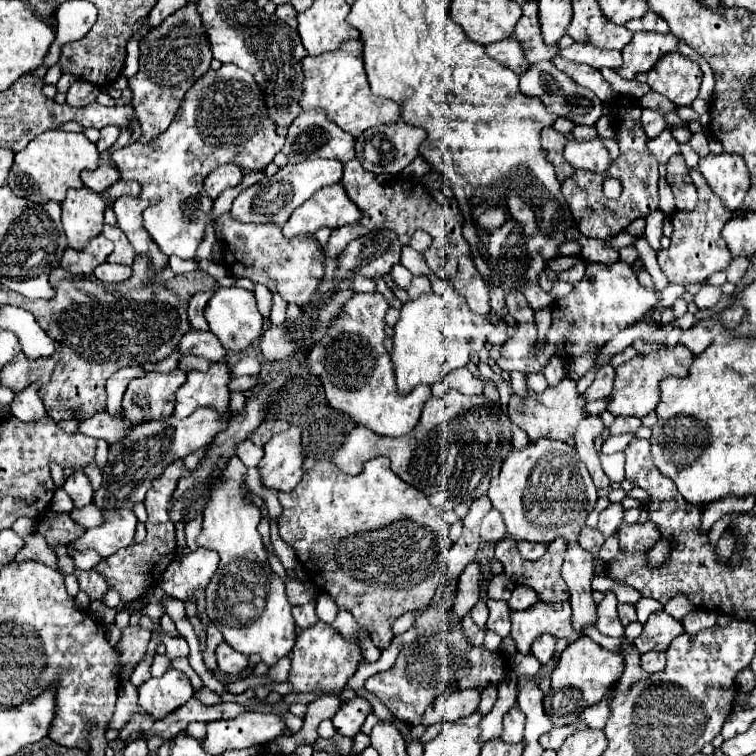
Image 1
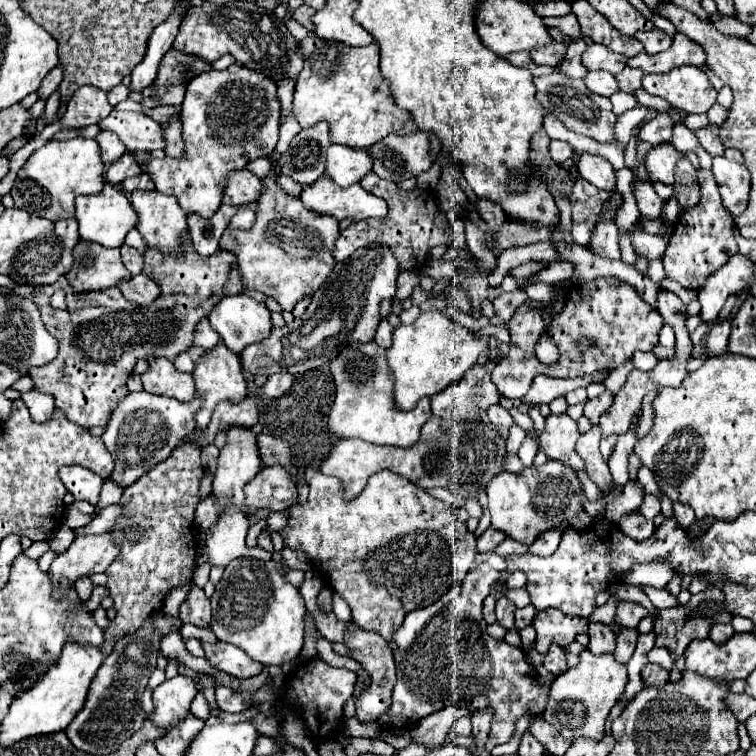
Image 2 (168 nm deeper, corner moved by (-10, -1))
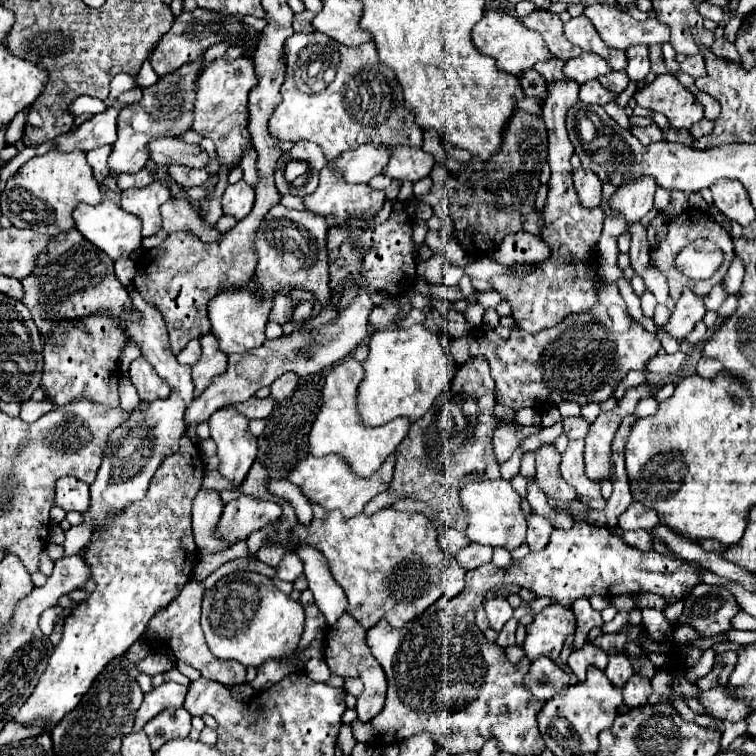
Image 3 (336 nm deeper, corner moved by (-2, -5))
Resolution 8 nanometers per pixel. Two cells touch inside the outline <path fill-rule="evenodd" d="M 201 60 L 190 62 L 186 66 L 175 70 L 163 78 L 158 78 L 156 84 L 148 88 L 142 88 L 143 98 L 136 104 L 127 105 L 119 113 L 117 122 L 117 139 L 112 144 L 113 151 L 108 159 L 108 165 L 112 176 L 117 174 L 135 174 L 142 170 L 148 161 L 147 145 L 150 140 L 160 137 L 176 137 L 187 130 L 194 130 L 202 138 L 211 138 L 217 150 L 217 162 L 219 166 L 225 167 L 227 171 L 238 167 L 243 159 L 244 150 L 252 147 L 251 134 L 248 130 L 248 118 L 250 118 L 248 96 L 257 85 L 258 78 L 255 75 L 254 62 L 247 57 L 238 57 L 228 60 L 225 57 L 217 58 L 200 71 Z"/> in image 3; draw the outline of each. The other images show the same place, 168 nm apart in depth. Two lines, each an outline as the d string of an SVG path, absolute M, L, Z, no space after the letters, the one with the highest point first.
M220 57L198 73L190 130L194 130L202 138L211 138L217 150L217 162L227 171L238 167L243 159L244 150L252 147L251 134L248 130L250 118L248 96L257 83L254 62L247 57L238 57L232 61Z
M201 60L190 62L163 78L156 84L142 88L143 98L136 104L127 105L119 113L117 122L117 139L112 144L113 151L108 159L112 176L117 174L135 174L142 170L148 161L147 145L150 140L160 137L176 137L191 128L192 109L196 97L196 80Z

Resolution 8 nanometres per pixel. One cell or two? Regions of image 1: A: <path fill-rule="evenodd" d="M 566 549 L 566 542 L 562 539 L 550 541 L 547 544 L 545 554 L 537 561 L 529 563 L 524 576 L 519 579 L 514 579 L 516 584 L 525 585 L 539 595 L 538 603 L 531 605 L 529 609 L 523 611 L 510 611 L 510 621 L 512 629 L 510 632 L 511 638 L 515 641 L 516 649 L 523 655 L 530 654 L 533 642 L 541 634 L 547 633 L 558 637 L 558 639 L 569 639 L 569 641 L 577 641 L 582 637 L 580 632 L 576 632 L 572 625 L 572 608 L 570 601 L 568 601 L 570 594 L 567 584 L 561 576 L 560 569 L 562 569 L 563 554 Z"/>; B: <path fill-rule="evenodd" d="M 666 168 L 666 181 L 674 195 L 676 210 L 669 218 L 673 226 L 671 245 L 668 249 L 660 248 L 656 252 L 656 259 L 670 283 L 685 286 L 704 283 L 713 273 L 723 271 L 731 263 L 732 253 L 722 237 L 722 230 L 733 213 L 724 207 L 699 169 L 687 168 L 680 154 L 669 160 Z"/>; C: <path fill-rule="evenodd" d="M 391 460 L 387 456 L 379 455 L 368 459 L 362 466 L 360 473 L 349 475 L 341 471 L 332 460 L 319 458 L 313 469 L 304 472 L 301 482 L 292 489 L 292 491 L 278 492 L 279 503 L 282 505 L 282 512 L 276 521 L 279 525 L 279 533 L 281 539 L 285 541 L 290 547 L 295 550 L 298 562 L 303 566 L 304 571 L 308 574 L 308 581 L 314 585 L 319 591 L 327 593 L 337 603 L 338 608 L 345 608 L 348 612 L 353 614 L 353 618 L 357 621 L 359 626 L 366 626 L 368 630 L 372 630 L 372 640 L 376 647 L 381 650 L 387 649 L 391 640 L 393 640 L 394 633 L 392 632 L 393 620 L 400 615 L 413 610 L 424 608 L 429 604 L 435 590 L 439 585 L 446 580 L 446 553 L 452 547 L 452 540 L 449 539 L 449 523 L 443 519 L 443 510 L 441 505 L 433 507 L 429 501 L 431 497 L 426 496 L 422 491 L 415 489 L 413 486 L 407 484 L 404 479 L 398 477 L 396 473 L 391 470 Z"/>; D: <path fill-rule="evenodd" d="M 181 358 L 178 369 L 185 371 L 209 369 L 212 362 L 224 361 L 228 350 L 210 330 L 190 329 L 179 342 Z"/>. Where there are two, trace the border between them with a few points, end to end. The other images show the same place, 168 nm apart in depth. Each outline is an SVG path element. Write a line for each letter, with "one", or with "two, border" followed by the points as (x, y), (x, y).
A: two, border (540, 600), (553, 603), (559, 600), (567, 600)
B: two, border (689, 169), (688, 175), (697, 194), (696, 205), (686, 211), (676, 210)
C: one
D: two, border (182, 356), (190, 352), (193, 355), (207, 358), (211, 362)

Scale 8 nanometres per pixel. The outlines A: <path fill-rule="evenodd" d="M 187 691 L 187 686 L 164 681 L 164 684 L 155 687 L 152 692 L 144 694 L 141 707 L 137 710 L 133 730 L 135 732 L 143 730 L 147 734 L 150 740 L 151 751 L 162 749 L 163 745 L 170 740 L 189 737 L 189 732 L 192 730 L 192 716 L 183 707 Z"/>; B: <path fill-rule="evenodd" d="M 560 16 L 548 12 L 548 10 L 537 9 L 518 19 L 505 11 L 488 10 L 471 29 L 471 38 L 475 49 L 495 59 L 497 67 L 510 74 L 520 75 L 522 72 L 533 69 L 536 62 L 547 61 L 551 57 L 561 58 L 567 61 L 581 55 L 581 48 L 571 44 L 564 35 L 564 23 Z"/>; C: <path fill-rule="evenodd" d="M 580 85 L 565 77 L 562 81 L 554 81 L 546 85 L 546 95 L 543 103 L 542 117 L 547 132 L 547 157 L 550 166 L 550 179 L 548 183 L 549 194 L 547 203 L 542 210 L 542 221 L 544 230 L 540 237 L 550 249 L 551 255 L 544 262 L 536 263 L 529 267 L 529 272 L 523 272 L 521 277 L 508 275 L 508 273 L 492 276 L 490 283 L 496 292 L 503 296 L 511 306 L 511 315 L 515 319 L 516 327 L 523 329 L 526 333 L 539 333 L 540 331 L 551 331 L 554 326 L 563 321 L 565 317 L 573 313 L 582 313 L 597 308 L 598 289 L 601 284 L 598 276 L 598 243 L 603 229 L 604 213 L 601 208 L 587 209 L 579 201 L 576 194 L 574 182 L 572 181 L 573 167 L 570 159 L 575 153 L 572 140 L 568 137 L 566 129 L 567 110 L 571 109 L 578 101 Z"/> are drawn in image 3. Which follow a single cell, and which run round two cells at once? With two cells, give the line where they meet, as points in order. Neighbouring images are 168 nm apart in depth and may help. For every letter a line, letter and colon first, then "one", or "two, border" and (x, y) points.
A: two, border (182, 707), (164, 709), (142, 729)
B: two, border (521, 19), (520, 21), (525, 26), (535, 30), (542, 37), (552, 56)
C: one

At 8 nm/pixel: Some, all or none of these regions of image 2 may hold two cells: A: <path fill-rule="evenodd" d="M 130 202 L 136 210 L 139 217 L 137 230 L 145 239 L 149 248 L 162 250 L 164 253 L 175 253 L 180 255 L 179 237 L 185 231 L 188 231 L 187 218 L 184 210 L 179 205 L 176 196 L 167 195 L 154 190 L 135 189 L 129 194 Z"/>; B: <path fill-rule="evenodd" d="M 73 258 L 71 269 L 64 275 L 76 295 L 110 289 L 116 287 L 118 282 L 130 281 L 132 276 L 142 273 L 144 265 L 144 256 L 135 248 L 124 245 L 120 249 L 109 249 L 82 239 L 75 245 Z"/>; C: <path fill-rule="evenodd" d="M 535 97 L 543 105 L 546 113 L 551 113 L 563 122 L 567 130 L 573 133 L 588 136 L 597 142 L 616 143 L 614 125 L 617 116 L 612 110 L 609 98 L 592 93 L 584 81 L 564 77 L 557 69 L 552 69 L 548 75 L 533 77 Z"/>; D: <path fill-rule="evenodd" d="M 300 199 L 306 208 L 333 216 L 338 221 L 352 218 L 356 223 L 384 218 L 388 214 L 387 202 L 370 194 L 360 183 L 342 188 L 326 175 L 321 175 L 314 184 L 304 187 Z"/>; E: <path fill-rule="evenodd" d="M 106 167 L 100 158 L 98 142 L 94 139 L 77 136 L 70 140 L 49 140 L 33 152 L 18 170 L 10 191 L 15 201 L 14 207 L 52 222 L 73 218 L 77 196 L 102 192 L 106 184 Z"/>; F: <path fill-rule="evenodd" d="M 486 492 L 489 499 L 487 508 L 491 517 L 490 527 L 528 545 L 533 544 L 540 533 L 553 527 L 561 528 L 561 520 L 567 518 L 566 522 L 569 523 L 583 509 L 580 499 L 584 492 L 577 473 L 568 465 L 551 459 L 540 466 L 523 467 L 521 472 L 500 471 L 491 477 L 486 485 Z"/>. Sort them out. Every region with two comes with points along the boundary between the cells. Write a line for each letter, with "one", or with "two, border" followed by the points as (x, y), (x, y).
A: one
B: two, border (120, 249), (119, 254), (122, 264), (132, 275)
C: one
D: one
E: one
F: one

